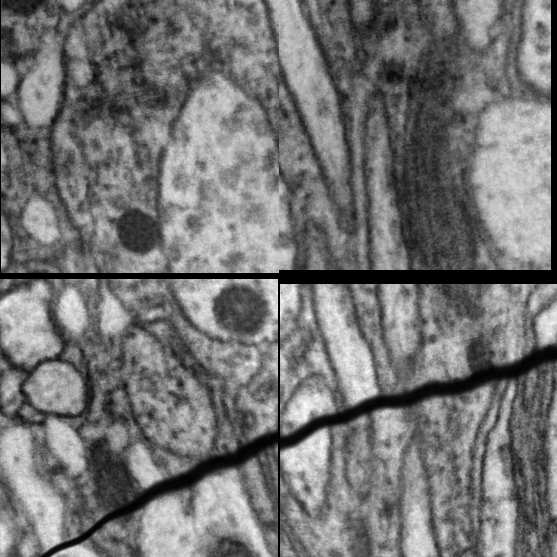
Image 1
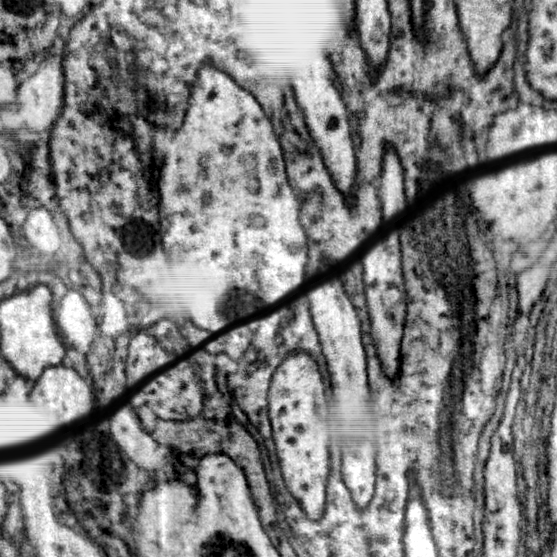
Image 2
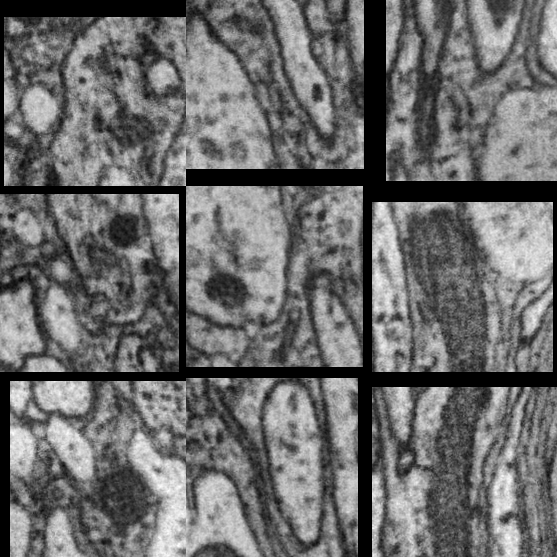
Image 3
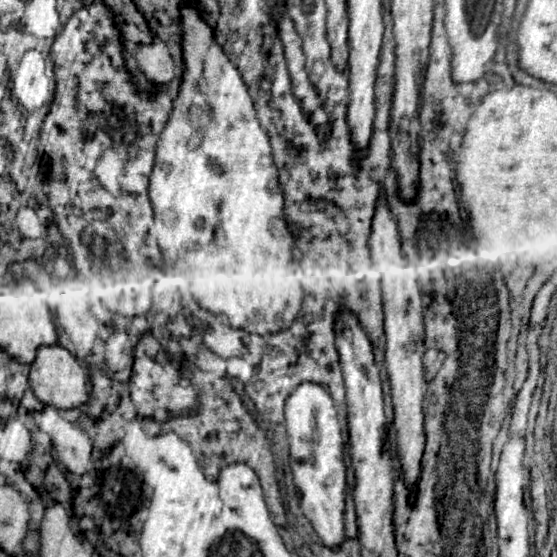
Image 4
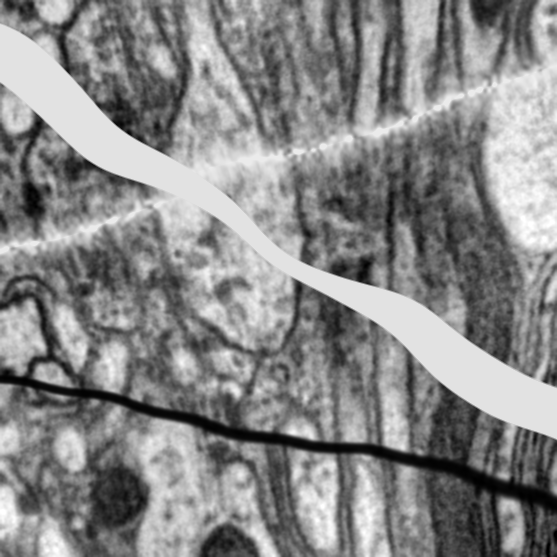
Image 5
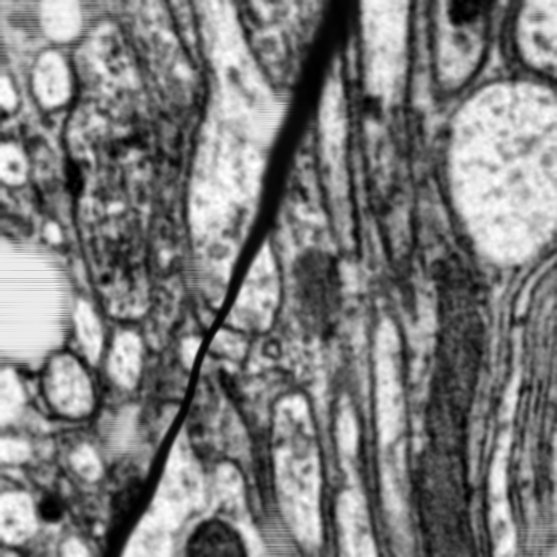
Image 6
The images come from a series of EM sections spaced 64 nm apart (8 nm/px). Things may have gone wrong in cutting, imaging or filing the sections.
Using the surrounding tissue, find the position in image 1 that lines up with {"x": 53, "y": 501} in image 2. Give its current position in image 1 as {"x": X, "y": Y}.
{"x": 66, "y": 531}

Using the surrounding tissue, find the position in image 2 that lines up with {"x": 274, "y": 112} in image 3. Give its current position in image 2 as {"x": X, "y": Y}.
{"x": 288, "y": 144}

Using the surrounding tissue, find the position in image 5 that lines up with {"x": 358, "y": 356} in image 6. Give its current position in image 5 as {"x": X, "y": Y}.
{"x": 366, "y": 386}

